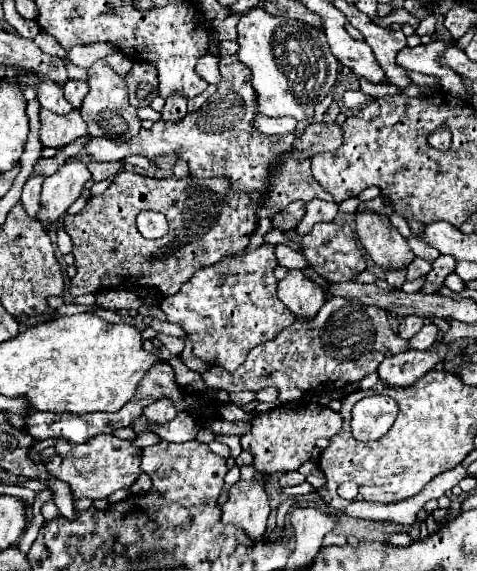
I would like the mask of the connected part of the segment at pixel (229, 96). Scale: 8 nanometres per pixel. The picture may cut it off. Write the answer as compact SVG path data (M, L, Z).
M238 56L220 58L220 74L222 80L218 90L206 100L206 106L188 114L182 122L154 122L150 130L140 130L134 140L108 140L108 138L92 138L86 144L86 154L94 162L110 162L122 160L130 154L142 154L146 158L176 154L178 158L188 160L190 174L198 178L212 176L228 176L236 190L264 190L264 206L272 206L284 210L294 200L310 202L314 198L322 198L332 202L324 188L314 180L310 172L310 160L282 160L286 152L290 152L296 134L284 136L266 136L250 126L256 116L256 92L252 92L250 70L238 62Z

